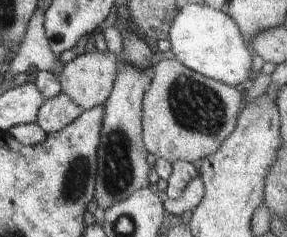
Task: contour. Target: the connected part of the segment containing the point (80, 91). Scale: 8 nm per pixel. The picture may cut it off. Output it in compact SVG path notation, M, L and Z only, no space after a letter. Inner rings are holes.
M109 50L78 55L58 77L61 91L83 110L103 105L115 83L117 60Z

